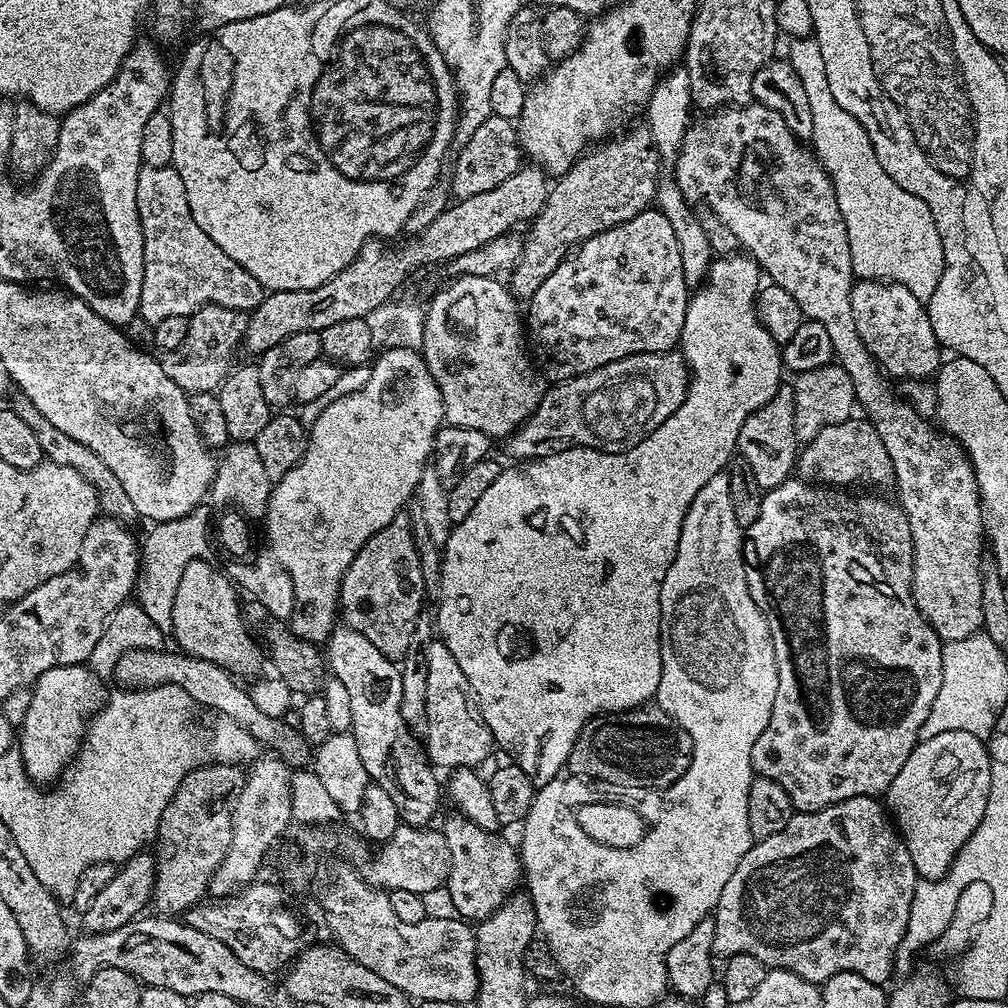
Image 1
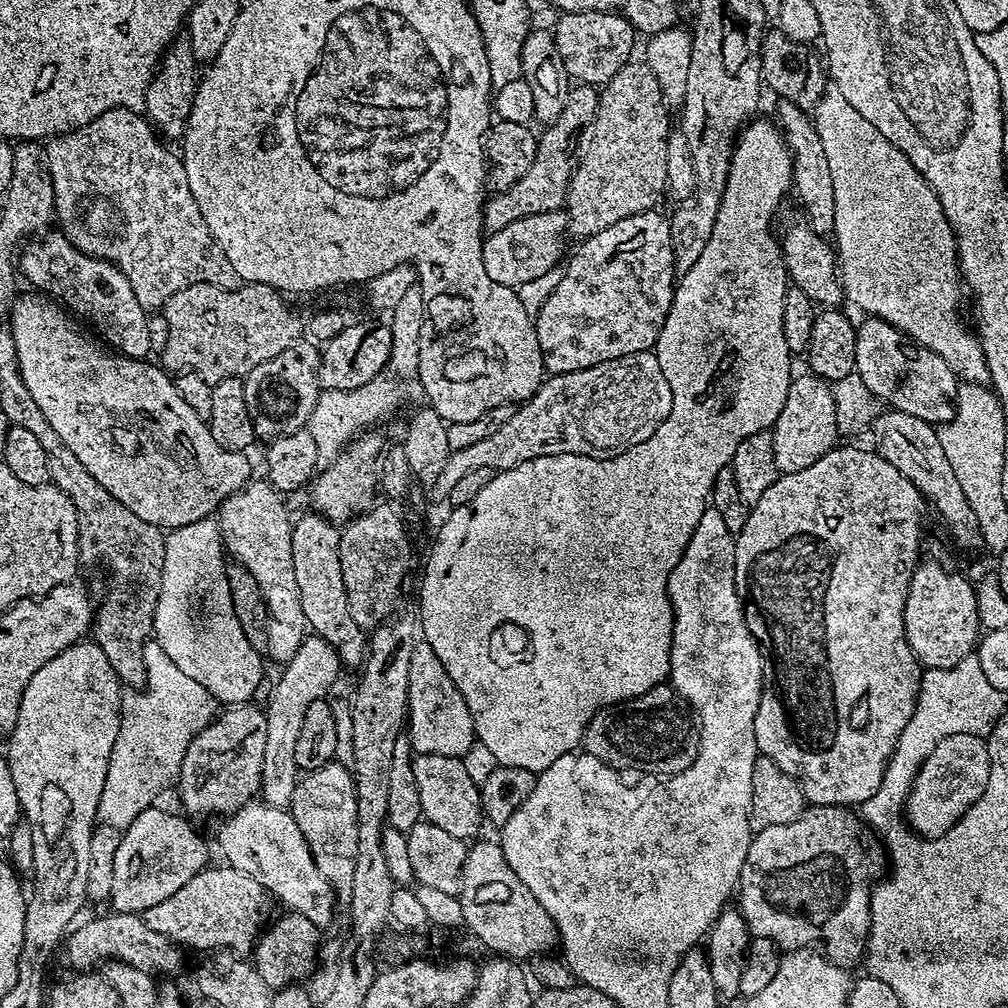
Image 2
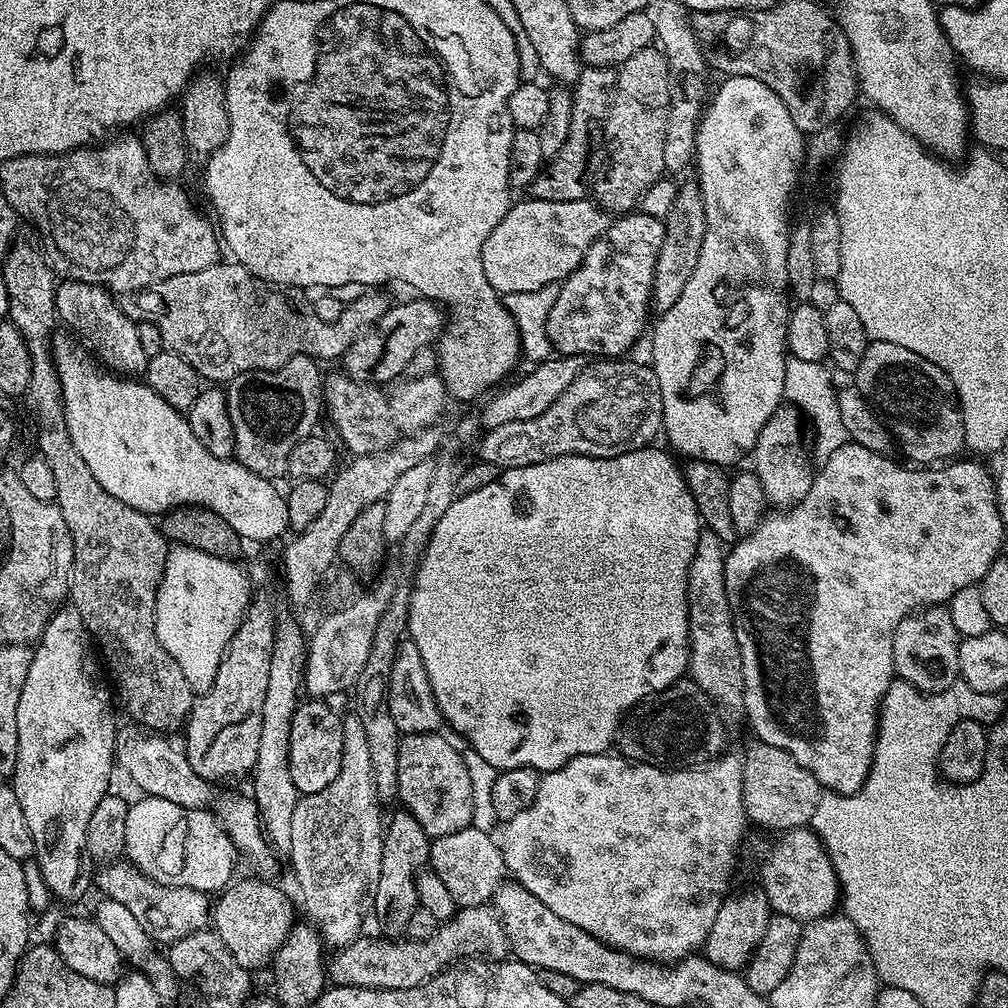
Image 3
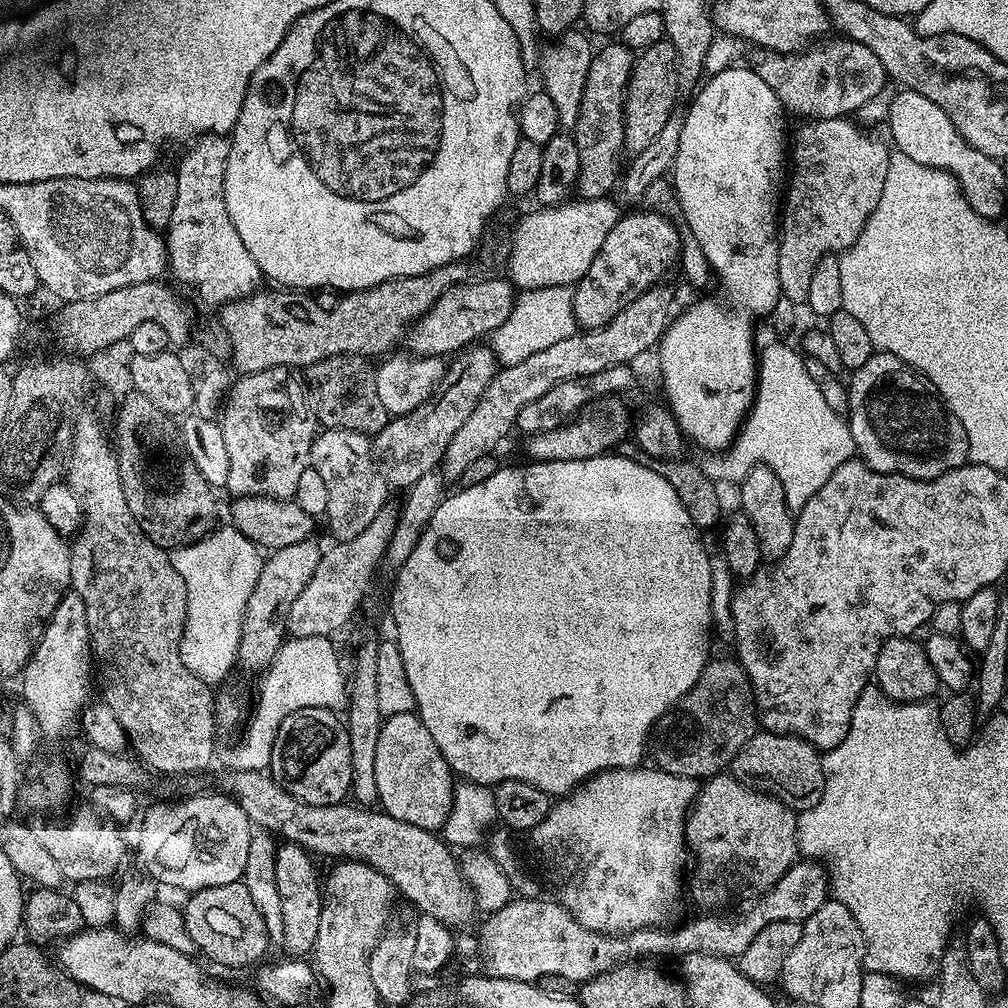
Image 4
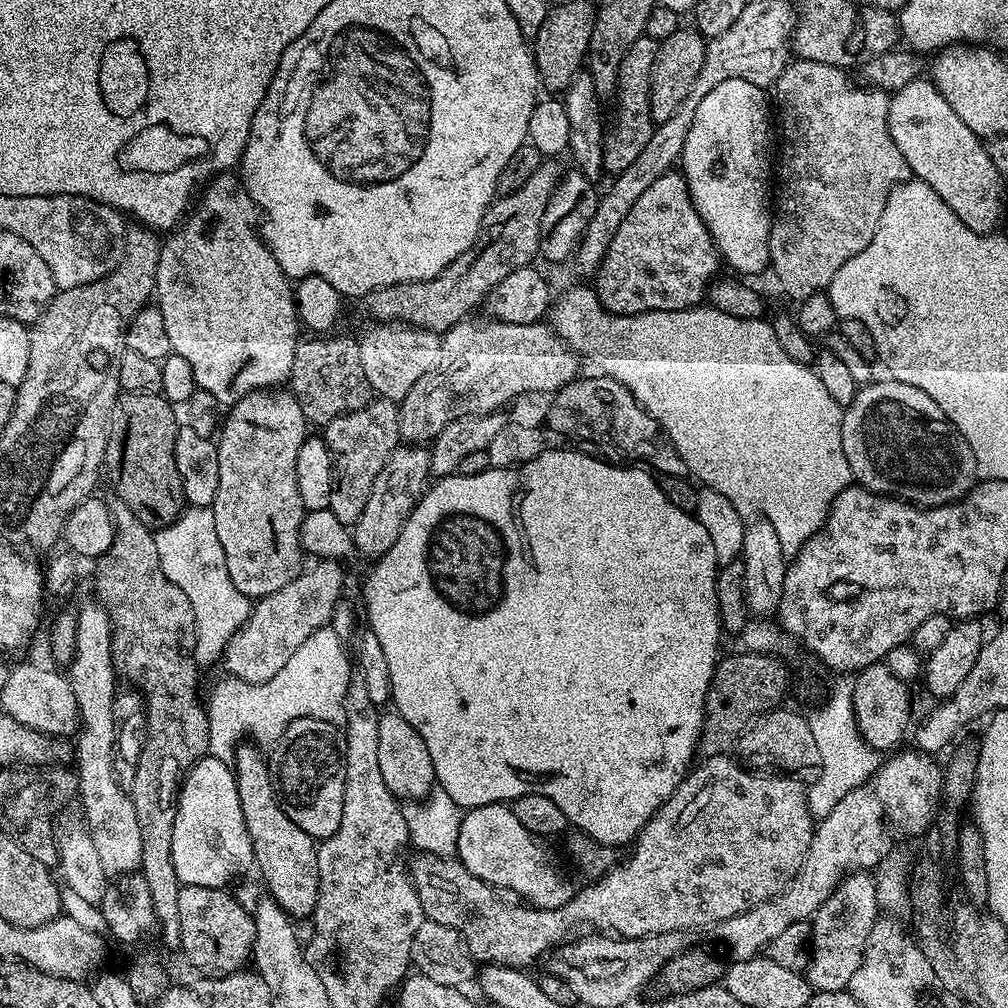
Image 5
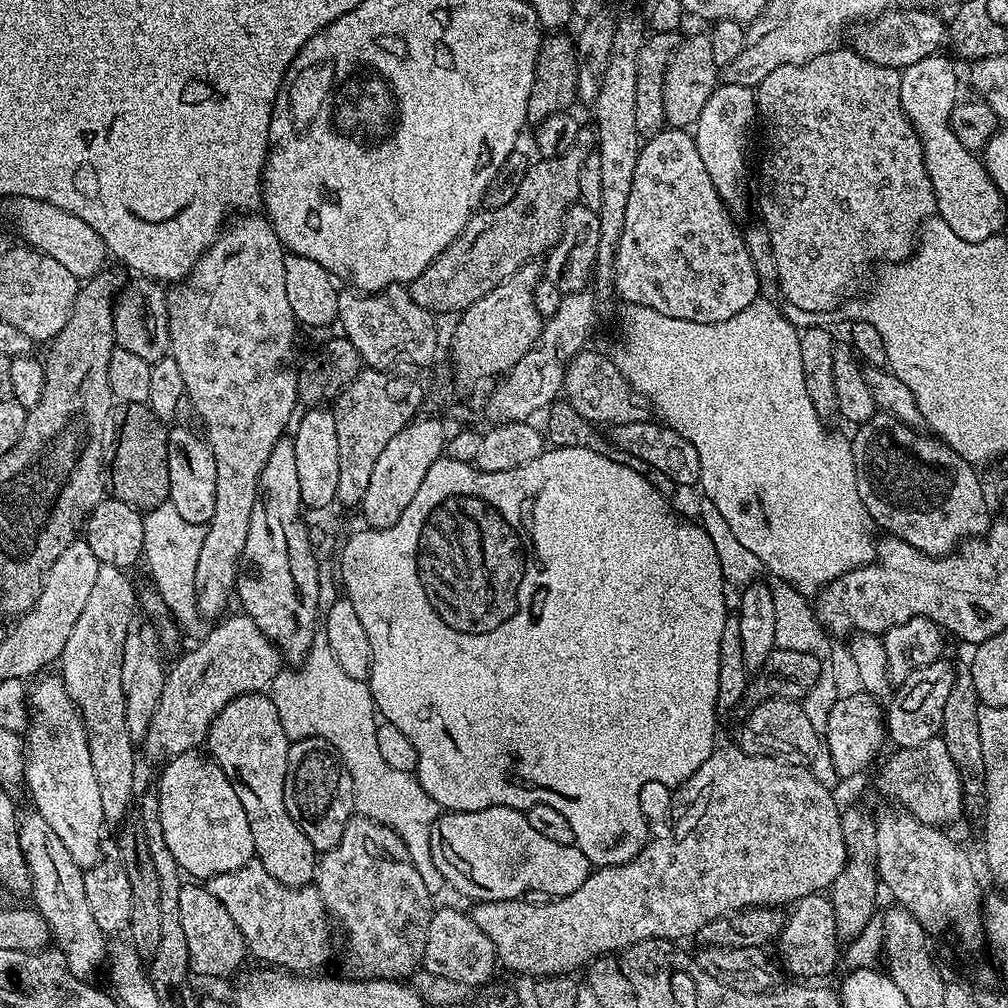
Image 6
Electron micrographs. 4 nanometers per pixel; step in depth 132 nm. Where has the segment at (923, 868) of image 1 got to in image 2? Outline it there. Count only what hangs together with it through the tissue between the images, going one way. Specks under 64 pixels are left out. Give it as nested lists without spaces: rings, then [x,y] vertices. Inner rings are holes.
[[[961,737],[942,738],[918,770],[906,805],[908,826],[917,836],[936,840],[946,834],[986,790],[990,778],[987,763],[964,764],[964,748],[960,744],[963,744]]]

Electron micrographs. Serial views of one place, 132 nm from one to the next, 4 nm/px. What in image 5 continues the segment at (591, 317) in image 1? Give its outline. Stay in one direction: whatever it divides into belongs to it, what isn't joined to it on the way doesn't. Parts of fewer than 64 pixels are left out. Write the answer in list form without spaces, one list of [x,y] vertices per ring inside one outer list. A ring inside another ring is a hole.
[[[673,170],[662,174],[662,178],[657,178],[642,193],[642,198],[638,198],[638,202],[634,202],[634,206],[630,206],[630,214],[626,214],[622,226],[618,226],[618,234],[614,234],[614,242],[610,242],[610,250],[606,250],[606,254],[600,263],[600,269],[596,271],[594,289],[602,307],[616,315],[638,315],[640,312],[648,311],[686,310],[687,308],[693,308],[699,305],[709,295],[709,287],[717,279],[718,273],[716,271],[719,268],[722,268],[722,257],[716,250],[716,244],[712,240],[710,230],[706,230],[706,226],[702,222],[702,218],[690,198],[688,183],[686,183],[683,175],[679,171]]]

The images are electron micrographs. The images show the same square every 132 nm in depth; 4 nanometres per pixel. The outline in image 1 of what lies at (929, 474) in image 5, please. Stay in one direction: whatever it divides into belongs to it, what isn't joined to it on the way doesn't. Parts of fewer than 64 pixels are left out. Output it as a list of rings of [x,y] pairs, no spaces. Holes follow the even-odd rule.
[[[857,279],[852,286],[850,306],[854,310],[858,338],[862,338],[866,350],[870,350],[889,377],[924,382],[940,371],[941,349],[934,338],[934,326],[930,326],[925,301],[914,298],[906,286],[882,280]]]

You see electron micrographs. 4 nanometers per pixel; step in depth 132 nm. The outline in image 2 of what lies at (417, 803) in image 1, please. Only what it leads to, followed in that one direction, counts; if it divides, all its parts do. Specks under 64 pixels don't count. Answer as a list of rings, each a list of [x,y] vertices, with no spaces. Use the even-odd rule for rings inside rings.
[[[311,515],[297,519],[292,526],[294,579],[298,581],[298,598],[302,598],[302,614],[309,629],[326,642],[330,642],[341,665],[363,665],[366,655],[366,632],[358,626],[358,622],[354,622],[354,618],[350,618],[350,605],[346,603],[346,586],[342,582],[340,561],[341,529],[324,516]]]

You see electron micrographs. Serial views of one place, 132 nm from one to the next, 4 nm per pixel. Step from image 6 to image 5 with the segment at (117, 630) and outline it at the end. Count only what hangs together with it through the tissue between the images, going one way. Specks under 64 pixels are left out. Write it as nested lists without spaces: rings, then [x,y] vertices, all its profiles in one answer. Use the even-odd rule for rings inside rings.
[[[99,602],[79,609],[76,652],[72,655],[66,675],[72,684],[78,709],[79,732],[74,740],[74,758],[80,762],[78,797],[84,803],[87,830],[94,838],[94,846],[102,857],[102,866],[109,878],[135,873],[142,862],[142,830],[138,827],[138,814],[134,810],[132,797],[117,776],[118,721],[115,706],[118,677],[112,664],[112,619]]]

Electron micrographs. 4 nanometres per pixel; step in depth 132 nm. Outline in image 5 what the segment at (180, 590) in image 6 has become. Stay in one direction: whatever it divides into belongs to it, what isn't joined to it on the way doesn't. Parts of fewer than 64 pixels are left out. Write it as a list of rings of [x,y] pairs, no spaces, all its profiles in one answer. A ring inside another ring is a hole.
[[[185,507],[175,522],[155,533],[155,538],[162,574],[166,574],[166,578],[190,598],[190,606],[194,606],[196,663],[200,666],[215,660],[217,663],[230,638],[252,613],[253,601],[230,582],[230,570],[226,570],[226,554],[222,554],[222,542],[218,542],[212,509]]]

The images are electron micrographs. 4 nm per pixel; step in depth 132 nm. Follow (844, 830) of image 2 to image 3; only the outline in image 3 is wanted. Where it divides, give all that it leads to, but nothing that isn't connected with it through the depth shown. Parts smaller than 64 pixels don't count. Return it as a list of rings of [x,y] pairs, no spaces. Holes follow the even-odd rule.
[[[811,827],[793,828],[783,833],[772,848],[772,853],[760,868],[759,887],[766,894],[773,913],[789,916],[801,922],[820,920],[833,915],[841,899],[840,883],[834,866]]]

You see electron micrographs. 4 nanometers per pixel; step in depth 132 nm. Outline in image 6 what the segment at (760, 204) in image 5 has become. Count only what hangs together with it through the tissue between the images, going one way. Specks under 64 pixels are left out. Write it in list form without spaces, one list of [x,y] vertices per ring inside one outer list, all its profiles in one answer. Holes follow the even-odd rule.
[[[721,83],[710,94],[710,102],[706,102],[694,125],[698,154],[702,154],[706,174],[710,174],[710,182],[714,182],[714,190],[718,190],[724,204],[736,214],[744,208],[744,155],[748,152],[748,131],[754,128],[757,116],[756,94],[752,88]]]

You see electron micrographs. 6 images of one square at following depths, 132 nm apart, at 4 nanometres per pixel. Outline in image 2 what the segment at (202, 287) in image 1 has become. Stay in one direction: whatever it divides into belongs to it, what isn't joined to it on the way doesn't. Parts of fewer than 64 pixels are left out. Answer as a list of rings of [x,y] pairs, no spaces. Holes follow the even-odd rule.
[[[119,107],[106,110],[94,122],[90,122],[85,128],[76,128],[73,132],[57,134],[47,141],[42,148],[42,159],[44,167],[48,169],[48,177],[52,183],[54,192],[54,220],[58,225],[59,231],[68,237],[68,241],[73,244],[79,252],[88,252],[88,232],[100,232],[104,240],[108,240],[107,259],[115,262],[126,274],[126,282],[130,282],[130,290],[134,290],[134,298],[138,298],[138,306],[145,310],[160,310],[171,296],[178,290],[182,290],[191,284],[217,284],[220,288],[238,288],[242,281],[240,275],[232,269],[230,262],[220,253],[216,243],[212,240],[210,230],[202,218],[202,210],[198,210],[198,202],[194,202],[194,194],[190,194],[190,182],[186,182],[186,170],[184,169],[183,159],[176,156],[168,148],[169,145],[154,131],[151,124],[139,111],[131,108]]]

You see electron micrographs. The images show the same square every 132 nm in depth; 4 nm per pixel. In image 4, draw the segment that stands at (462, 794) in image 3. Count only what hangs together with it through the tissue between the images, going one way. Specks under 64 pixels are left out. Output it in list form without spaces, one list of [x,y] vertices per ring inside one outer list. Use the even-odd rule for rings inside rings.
[[[415,711],[394,714],[381,723],[378,750],[374,750],[374,782],[376,800],[386,814],[427,832],[443,829],[453,804],[454,773]]]

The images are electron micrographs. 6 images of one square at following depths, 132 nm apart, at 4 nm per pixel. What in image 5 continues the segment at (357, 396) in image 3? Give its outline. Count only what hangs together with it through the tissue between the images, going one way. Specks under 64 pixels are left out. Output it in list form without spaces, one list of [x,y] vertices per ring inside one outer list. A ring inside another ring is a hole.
[[[316,336],[308,338],[306,342],[301,341],[297,347],[294,365],[291,366],[291,374],[288,379],[289,389],[302,409],[302,414],[307,423],[323,426],[329,424],[334,418],[344,413],[362,409],[372,398],[371,388],[366,382],[365,374],[362,373],[362,362],[359,341],[353,337],[342,336]]]

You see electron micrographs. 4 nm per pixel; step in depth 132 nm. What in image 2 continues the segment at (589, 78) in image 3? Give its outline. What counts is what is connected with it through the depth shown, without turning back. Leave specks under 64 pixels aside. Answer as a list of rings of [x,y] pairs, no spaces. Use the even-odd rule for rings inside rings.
[[[576,84],[568,89],[568,101],[566,106],[562,106],[562,114],[558,114],[558,118],[554,118],[552,124],[547,125],[539,133],[536,141],[536,153],[534,154],[534,162],[530,162],[530,170],[526,170],[526,174],[522,174],[522,178],[518,178],[518,182],[514,182],[514,186],[497,191],[496,196],[489,195],[485,199],[482,209],[484,217],[484,232],[493,233],[498,230],[505,229],[510,222],[515,222],[520,218],[527,218],[536,214],[550,214],[551,212],[559,212],[568,203],[568,187],[570,186],[570,178],[576,158],[576,146],[580,143],[580,131],[594,118],[594,114],[598,110],[598,102],[600,101],[599,91],[591,84]]]

